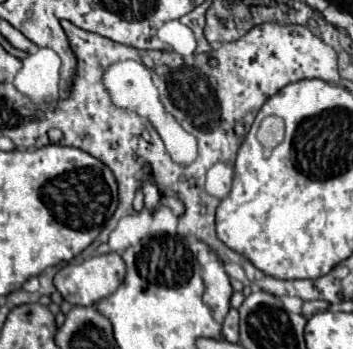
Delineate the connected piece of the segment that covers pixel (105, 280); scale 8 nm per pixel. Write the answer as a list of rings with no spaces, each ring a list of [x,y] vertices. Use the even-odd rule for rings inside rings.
[[[105,253],[91,257],[79,265],[65,265],[55,275],[55,287],[61,293],[61,297],[71,305],[93,305],[95,301],[111,295],[123,283],[123,279],[125,279],[125,261],[121,259],[121,255]]]

